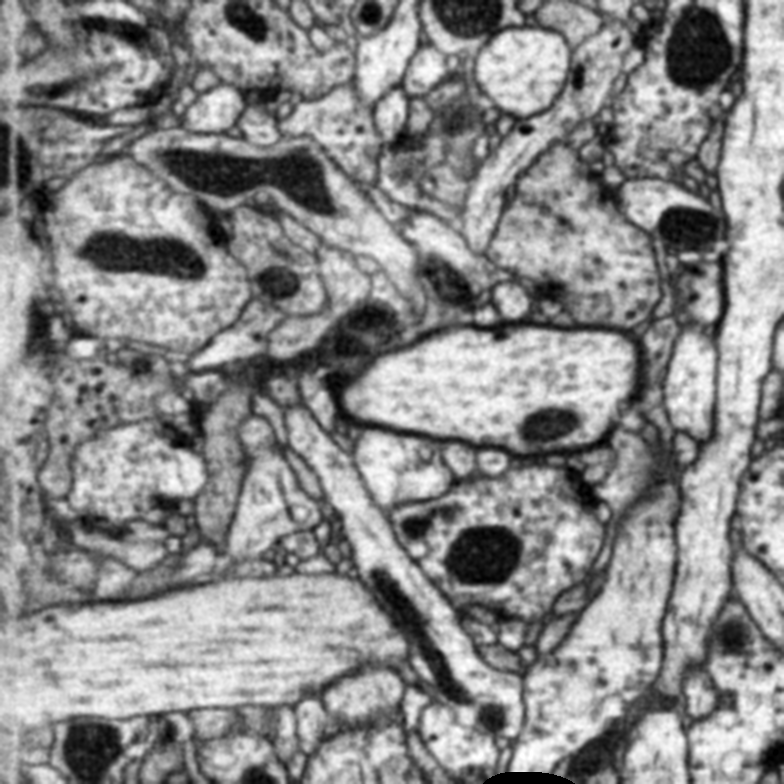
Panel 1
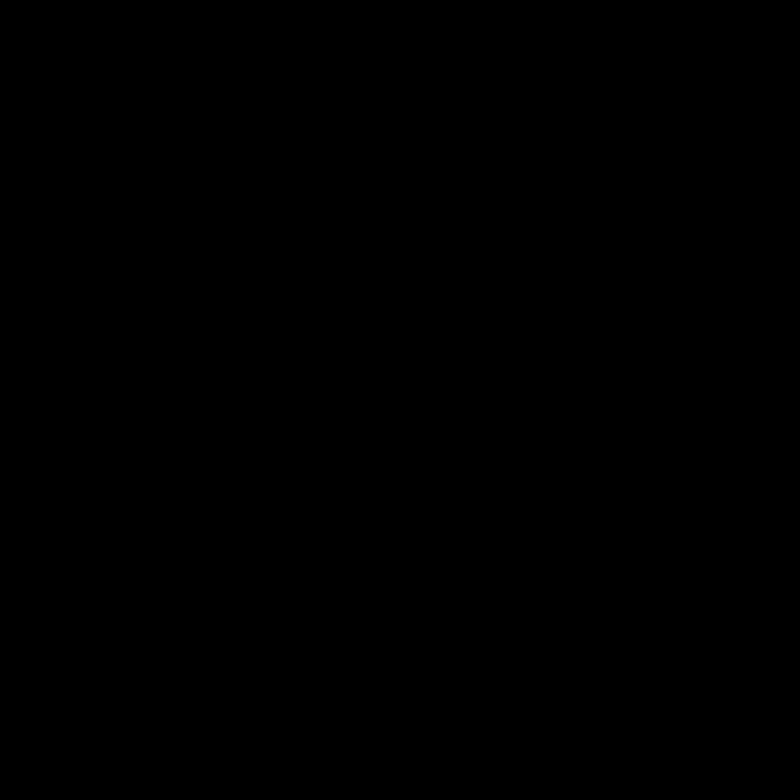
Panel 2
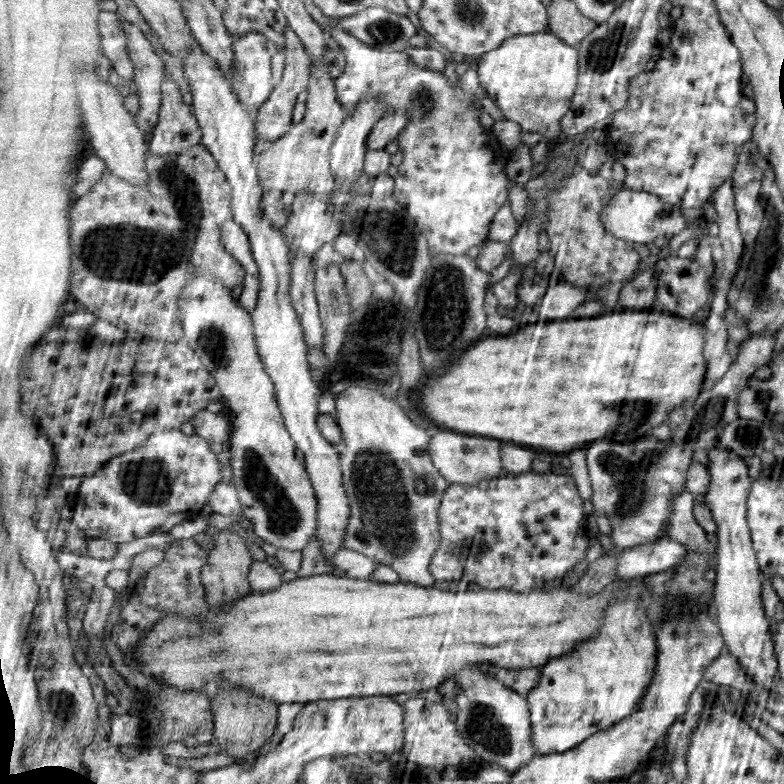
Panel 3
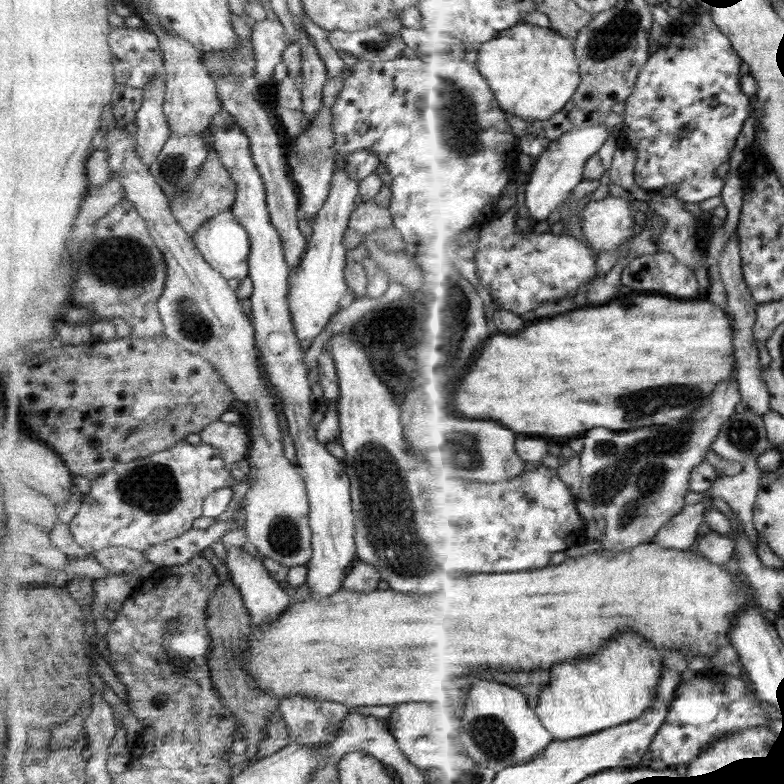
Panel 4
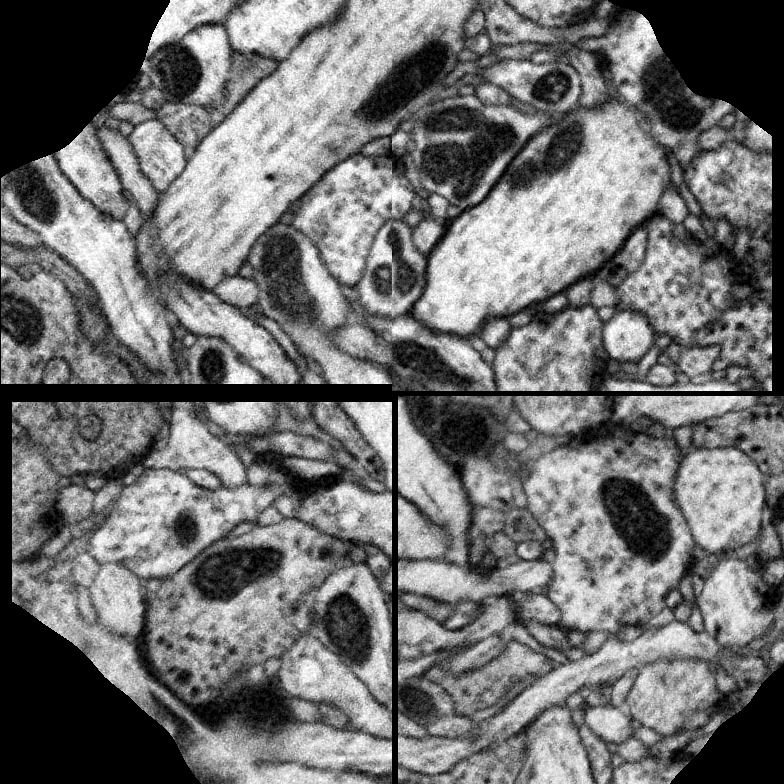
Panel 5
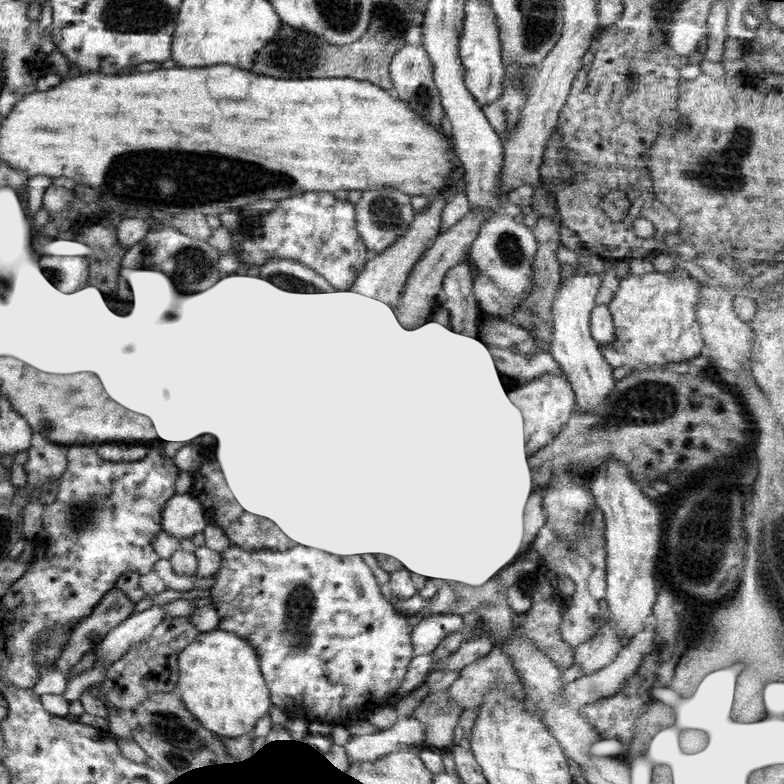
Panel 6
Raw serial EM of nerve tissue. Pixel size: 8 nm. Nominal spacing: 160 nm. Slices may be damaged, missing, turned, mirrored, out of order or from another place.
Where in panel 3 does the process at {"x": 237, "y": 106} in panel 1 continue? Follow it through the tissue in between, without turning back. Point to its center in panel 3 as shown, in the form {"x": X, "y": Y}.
{"x": 254, "y": 73}

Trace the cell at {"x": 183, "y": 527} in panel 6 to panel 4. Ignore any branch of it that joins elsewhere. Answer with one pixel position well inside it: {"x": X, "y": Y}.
{"x": 608, "y": 222}

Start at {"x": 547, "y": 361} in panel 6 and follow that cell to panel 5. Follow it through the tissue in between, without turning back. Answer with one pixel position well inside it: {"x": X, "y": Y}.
{"x": 162, "y": 520}

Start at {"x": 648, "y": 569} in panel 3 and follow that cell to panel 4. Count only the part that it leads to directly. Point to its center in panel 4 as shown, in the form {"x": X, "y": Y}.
{"x": 681, "y": 533}

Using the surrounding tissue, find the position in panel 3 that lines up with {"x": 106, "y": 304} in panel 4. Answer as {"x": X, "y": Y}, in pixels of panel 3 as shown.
{"x": 106, "y": 295}

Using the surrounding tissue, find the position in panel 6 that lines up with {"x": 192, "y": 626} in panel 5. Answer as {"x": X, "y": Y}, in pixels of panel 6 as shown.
{"x": 698, "y": 420}

